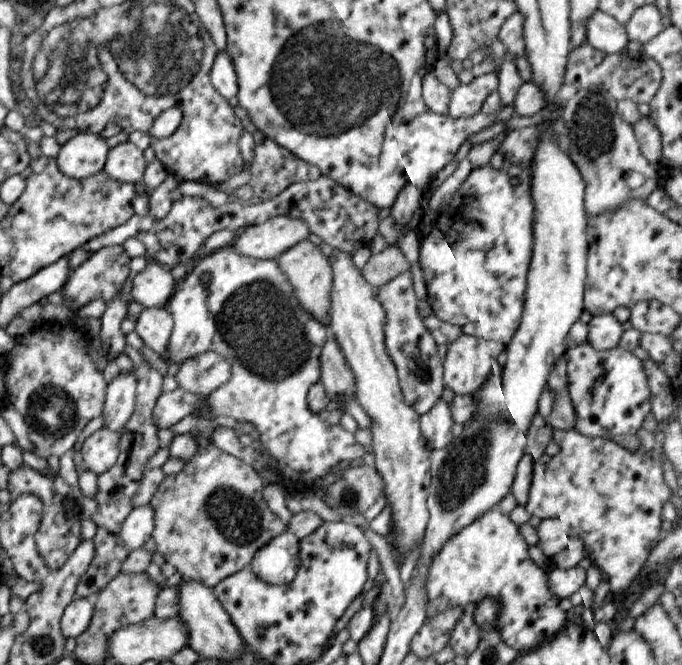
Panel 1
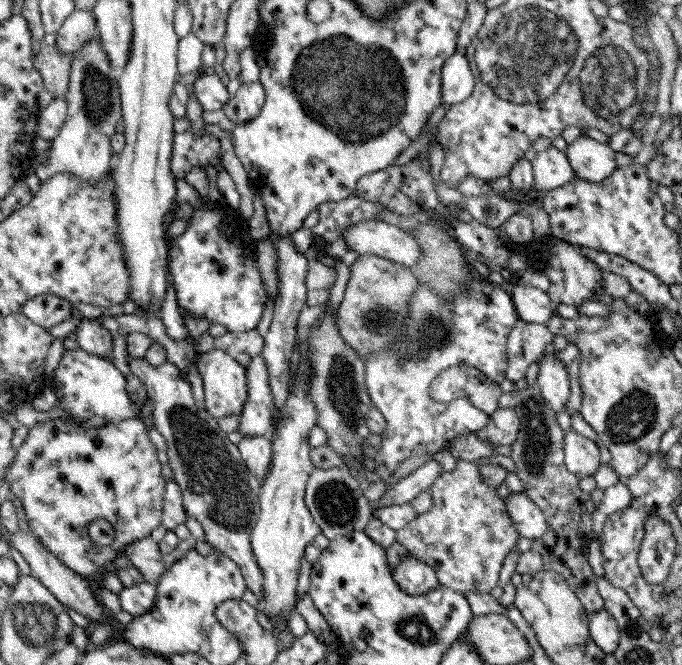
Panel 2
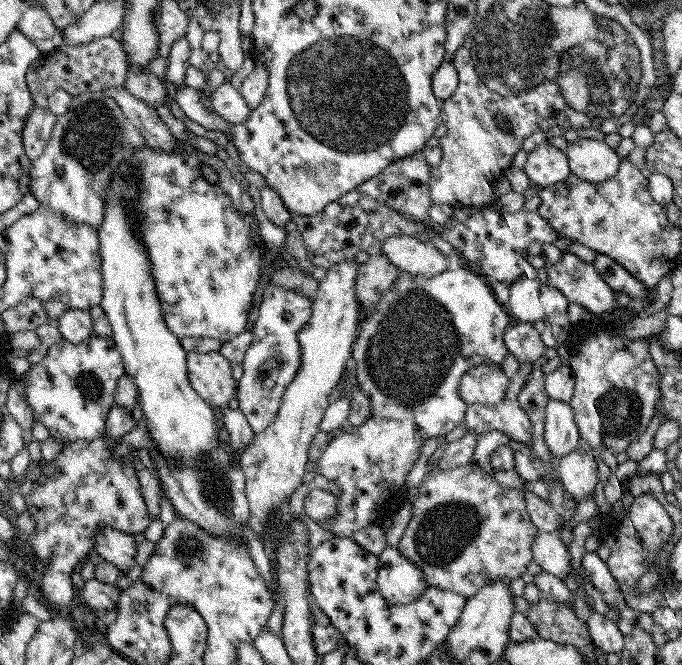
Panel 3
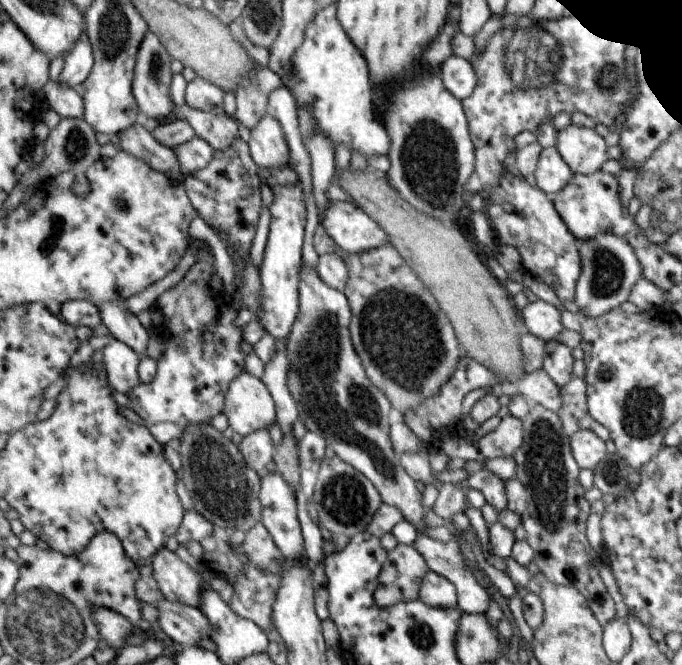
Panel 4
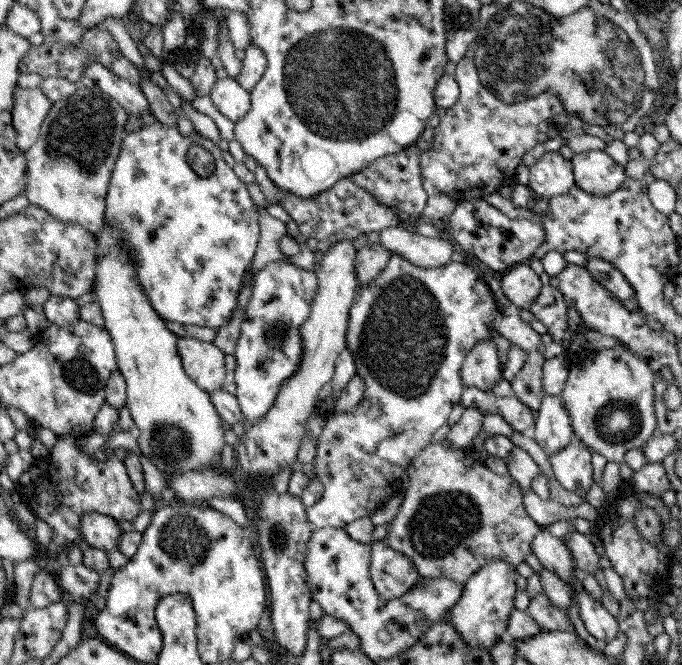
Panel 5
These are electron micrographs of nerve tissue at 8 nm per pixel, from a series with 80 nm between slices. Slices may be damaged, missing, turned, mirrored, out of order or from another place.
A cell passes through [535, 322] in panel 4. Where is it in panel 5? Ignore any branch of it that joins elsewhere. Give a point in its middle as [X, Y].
[521, 285]

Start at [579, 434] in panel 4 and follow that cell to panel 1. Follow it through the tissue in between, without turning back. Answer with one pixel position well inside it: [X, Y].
[100, 452]

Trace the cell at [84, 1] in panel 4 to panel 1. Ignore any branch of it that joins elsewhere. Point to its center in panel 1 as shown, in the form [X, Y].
[642, 25]

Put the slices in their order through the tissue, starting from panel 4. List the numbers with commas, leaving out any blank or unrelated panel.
4, 2, 1, 3, 5

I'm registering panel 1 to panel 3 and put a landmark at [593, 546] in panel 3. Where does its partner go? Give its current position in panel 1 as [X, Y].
[88, 527]

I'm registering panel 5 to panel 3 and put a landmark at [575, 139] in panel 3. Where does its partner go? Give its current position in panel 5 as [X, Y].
[579, 148]

